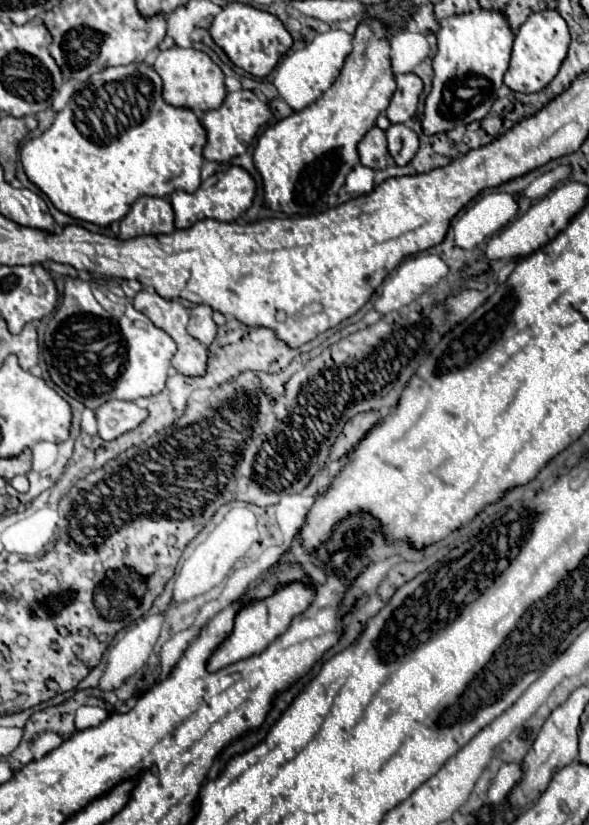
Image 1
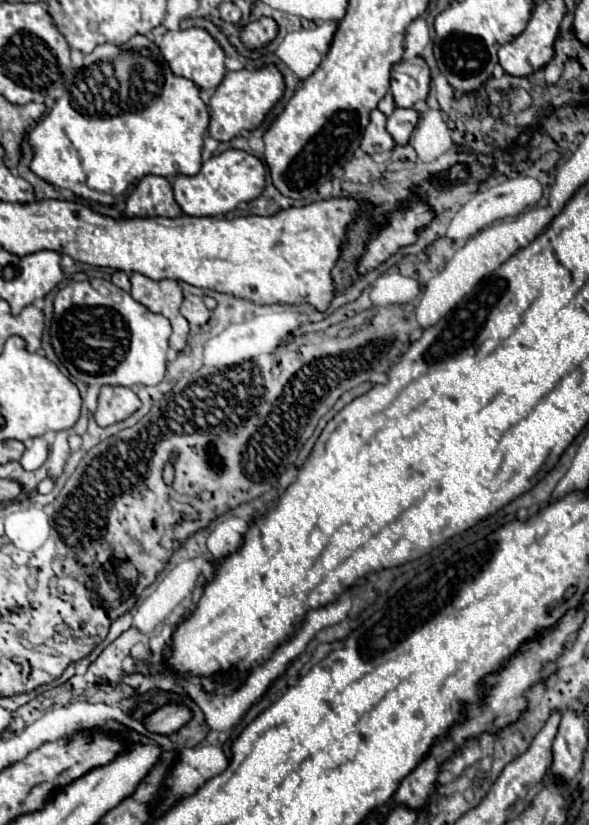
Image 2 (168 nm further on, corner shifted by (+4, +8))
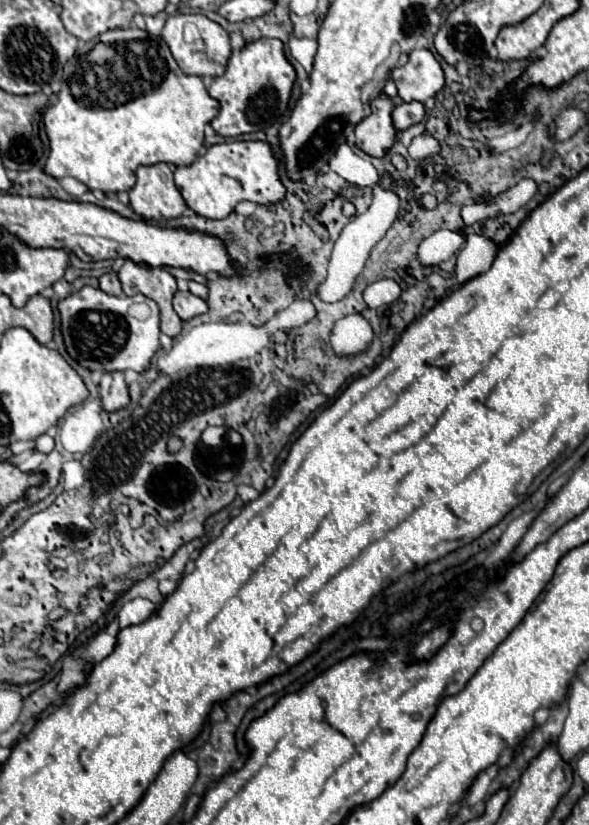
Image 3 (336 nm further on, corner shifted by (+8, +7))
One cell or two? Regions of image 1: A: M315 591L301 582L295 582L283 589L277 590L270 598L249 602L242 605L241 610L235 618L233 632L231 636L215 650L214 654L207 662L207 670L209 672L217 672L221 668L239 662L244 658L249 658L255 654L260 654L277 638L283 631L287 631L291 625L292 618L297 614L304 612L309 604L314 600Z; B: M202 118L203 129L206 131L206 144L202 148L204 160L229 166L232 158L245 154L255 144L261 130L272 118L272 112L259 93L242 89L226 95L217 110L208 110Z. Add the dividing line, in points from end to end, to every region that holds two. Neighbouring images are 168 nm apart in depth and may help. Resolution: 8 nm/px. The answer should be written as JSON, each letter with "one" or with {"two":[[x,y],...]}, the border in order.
{"A":"one","B":"one"}

